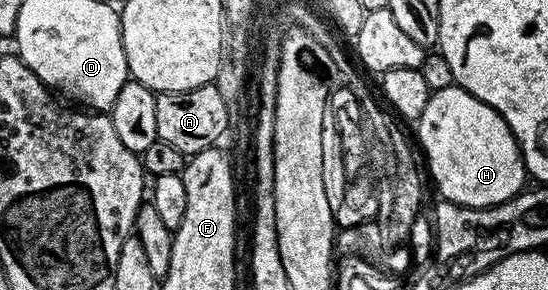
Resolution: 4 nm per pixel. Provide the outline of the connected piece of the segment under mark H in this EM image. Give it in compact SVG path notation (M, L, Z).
M449 85L431 93L424 112L416 120L418 142L442 193L439 195L447 202L472 208L495 206L515 198L527 185L528 175L514 134L492 107L461 86Z

